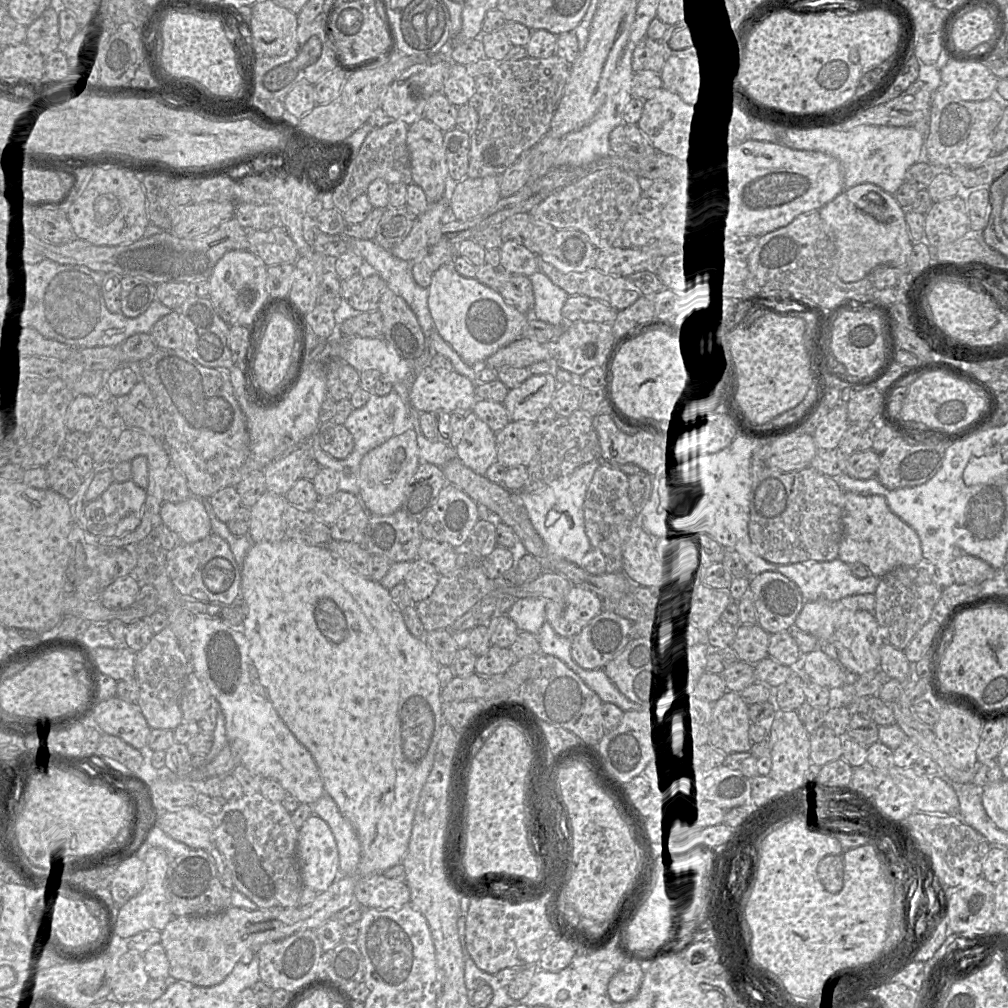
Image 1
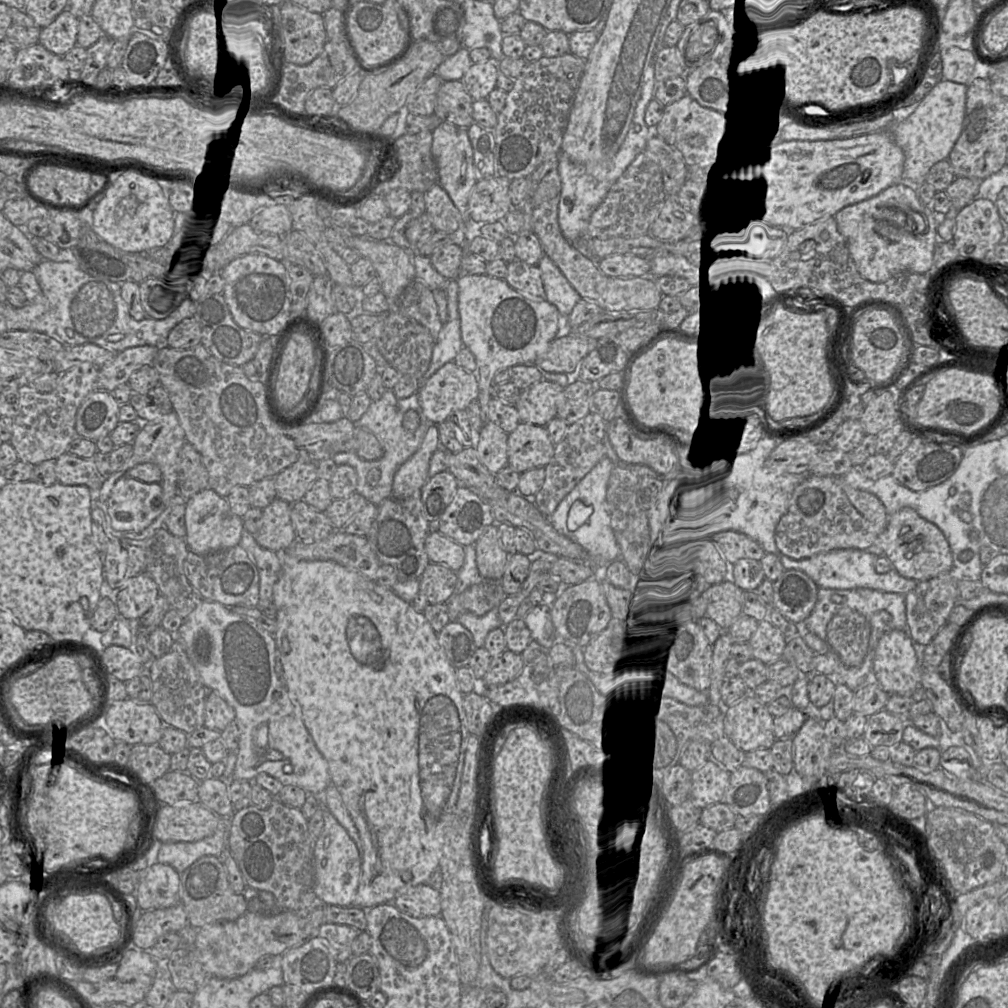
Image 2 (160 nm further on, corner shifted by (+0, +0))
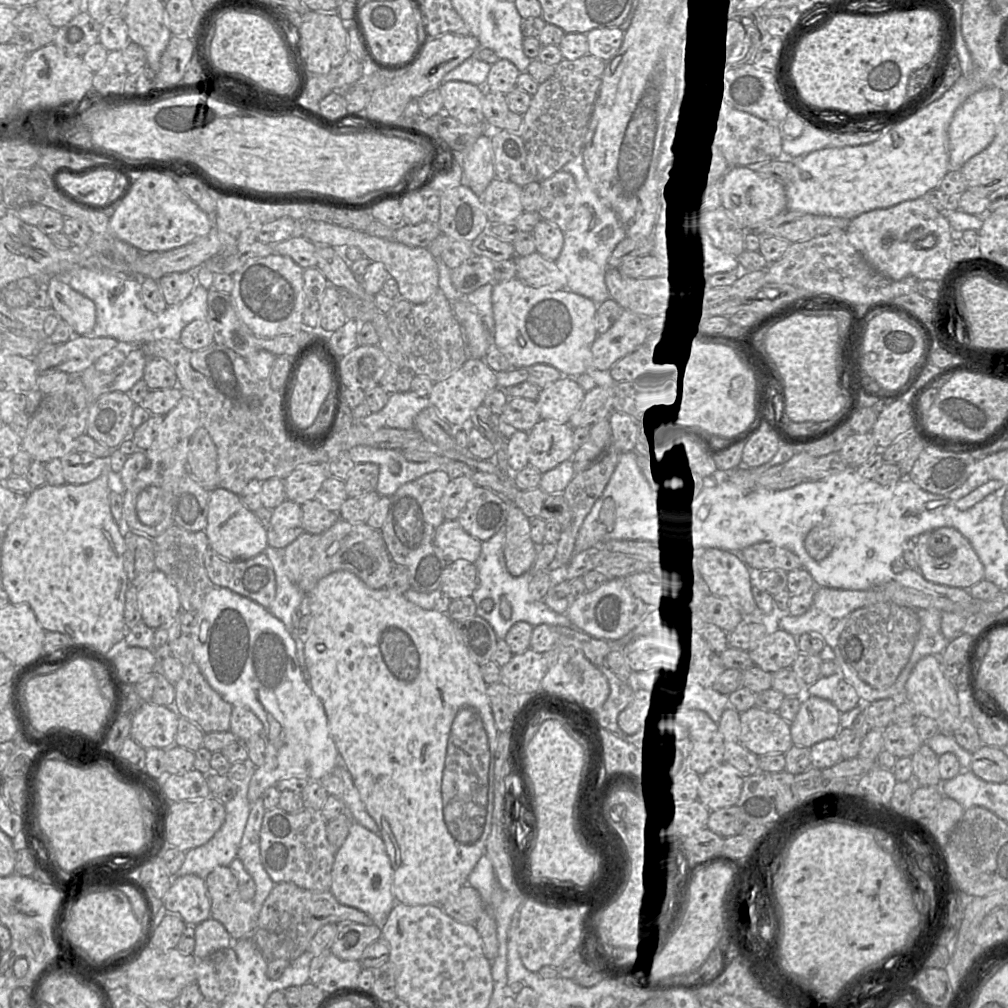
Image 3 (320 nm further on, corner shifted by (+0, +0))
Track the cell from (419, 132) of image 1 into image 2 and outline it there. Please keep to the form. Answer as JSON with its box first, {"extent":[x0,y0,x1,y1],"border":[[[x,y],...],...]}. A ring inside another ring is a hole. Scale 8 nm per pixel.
{"extent":[431,122,480,225],"border":[[[447,122],[439,123],[432,131],[431,152],[438,170],[438,183],[447,192],[460,212],[464,225],[469,221],[468,198],[470,192],[480,178],[474,165],[473,147],[467,128]]]}

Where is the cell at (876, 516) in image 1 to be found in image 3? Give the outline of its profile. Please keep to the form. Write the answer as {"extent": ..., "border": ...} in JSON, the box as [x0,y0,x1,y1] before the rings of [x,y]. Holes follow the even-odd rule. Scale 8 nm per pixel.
{"extent":[914,527,984,589],"border":[[[941,527],[924,532],[914,539],[917,569],[931,582],[969,589],[984,579],[984,566],[970,542],[956,529]]]}

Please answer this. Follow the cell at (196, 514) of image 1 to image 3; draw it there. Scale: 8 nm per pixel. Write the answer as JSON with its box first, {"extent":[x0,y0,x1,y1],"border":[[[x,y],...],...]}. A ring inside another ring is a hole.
{"extent":[204,487,268,561],"border":[[[220,487],[210,492],[204,532],[210,551],[229,561],[251,559],[264,553],[268,547],[267,529],[261,525],[255,513],[243,504],[240,496]]]}

